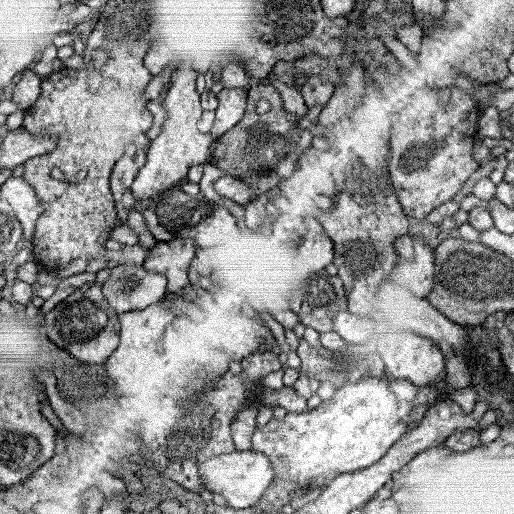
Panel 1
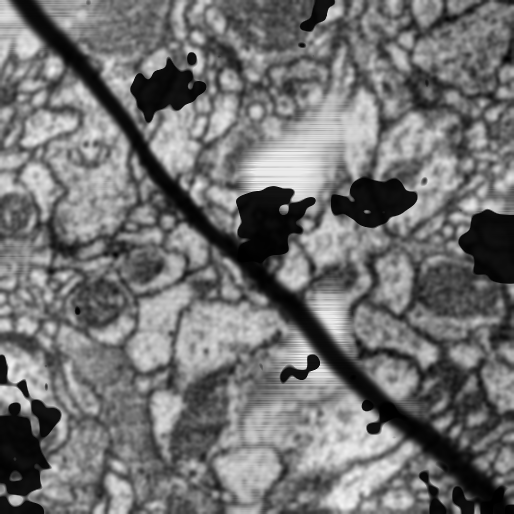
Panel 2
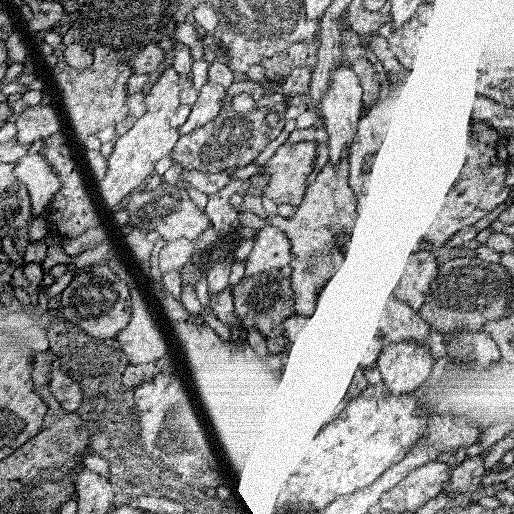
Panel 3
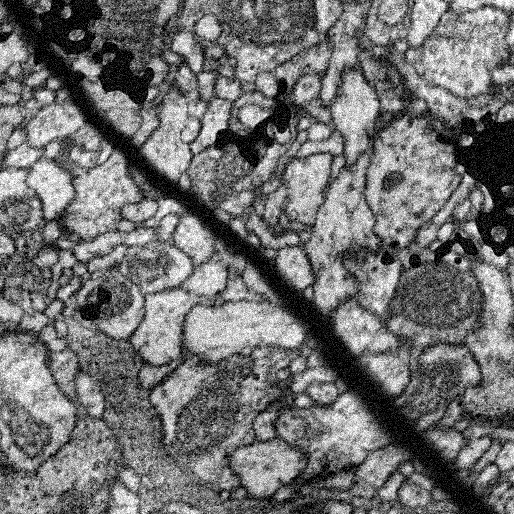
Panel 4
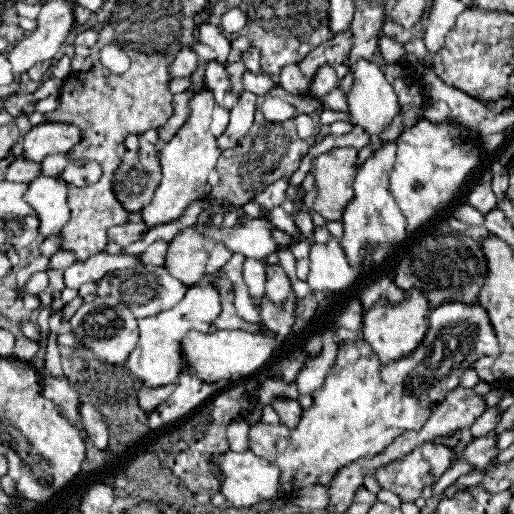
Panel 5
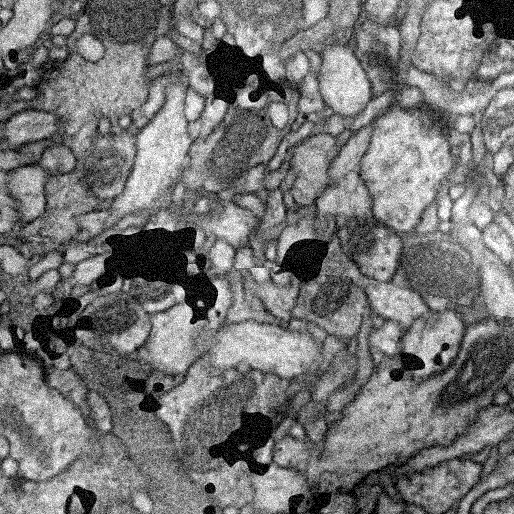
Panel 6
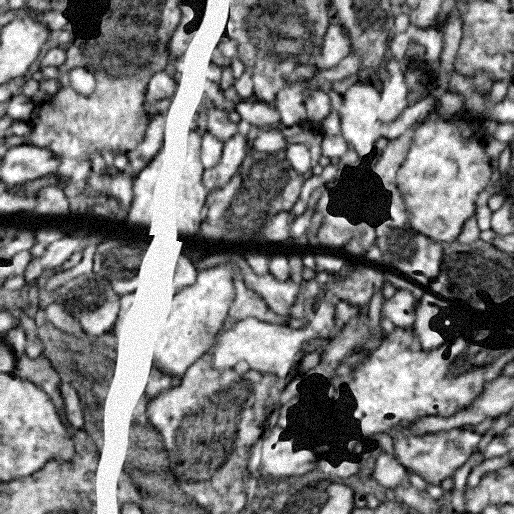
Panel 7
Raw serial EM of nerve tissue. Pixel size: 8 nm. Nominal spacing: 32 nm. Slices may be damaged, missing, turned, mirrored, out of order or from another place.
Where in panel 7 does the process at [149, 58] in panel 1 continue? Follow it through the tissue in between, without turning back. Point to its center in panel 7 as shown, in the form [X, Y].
[163, 85]

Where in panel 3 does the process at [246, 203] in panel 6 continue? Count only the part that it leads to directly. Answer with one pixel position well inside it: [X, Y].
[328, 210]

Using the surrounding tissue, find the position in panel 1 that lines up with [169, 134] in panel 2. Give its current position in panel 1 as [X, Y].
[177, 128]

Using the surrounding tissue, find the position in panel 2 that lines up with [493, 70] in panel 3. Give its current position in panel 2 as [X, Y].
[462, 62]

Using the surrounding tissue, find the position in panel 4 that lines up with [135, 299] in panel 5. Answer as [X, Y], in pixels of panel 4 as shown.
[144, 276]

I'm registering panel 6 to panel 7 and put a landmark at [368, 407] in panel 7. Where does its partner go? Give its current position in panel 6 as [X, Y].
[364, 445]

